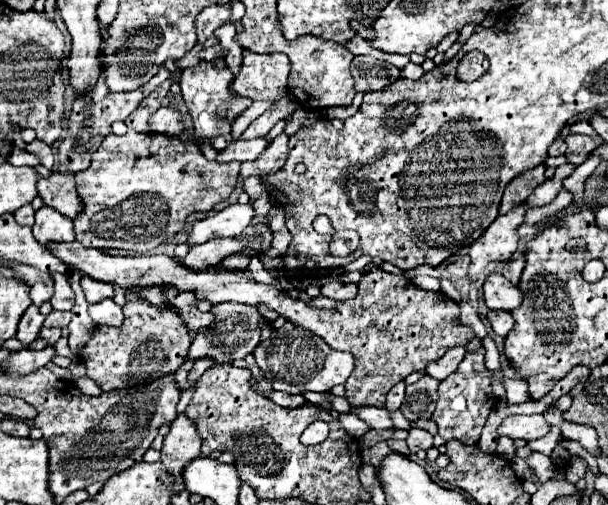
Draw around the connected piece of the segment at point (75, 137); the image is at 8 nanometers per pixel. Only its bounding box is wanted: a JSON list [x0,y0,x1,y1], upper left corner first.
[57,68,171,174]

